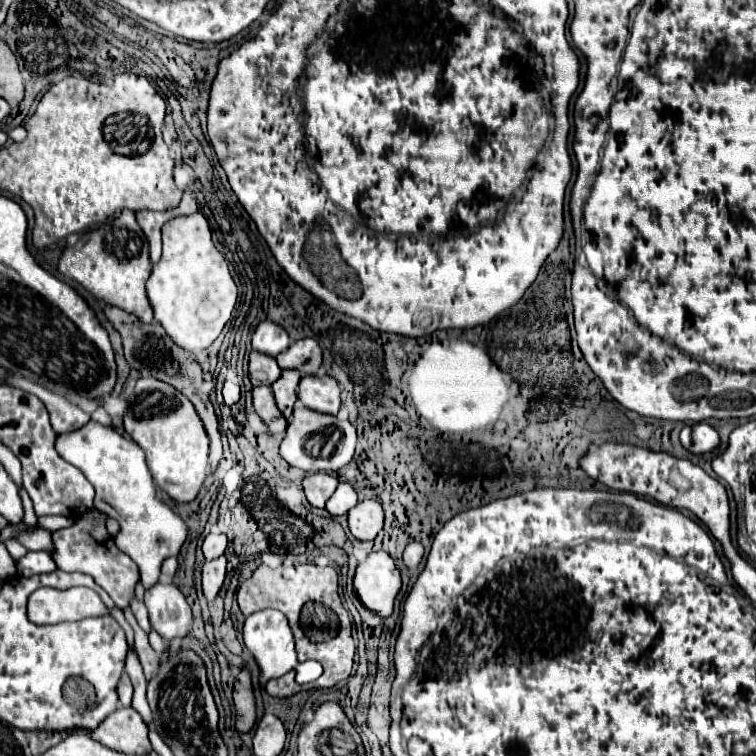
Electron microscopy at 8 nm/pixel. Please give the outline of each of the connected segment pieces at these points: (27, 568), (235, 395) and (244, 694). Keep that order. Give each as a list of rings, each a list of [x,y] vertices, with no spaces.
[[[29,551],[17,561],[17,571],[23,577],[33,577],[35,573],[51,573],[55,569],[57,565],[47,551]]]
[[[229,381],[223,384],[222,395],[226,405],[231,406],[241,398],[241,388]]]
[[[241,671],[235,679],[233,705],[235,705],[235,729],[239,733],[251,731],[257,721],[257,711],[255,711],[255,697],[253,697],[249,671]]]

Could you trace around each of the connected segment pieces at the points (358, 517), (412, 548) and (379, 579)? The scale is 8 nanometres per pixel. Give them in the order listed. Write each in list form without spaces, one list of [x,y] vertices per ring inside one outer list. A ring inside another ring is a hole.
[[[367,499],[349,511],[349,531],[359,541],[371,541],[383,529],[383,509],[377,501]]]
[[[411,543],[411,545],[407,545],[407,549],[403,551],[403,563],[407,565],[407,569],[409,569],[411,573],[417,571],[417,565],[421,563],[421,557],[423,557],[423,551],[421,551],[419,543]]]
[[[385,551],[369,553],[367,559],[357,565],[353,589],[369,611],[383,619],[389,617],[393,613],[393,601],[401,589],[401,575],[391,555]]]

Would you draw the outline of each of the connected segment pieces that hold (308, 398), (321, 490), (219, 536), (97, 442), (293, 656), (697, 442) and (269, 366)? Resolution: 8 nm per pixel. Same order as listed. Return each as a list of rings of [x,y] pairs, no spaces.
[[[303,377],[299,383],[299,401],[315,411],[337,415],[339,411],[339,385],[333,377]]]
[[[317,472],[307,475],[302,482],[302,487],[307,501],[313,507],[323,509],[325,501],[331,497],[338,484],[339,479],[337,477],[325,472]]]
[[[211,531],[205,539],[203,539],[203,555],[205,555],[205,561],[211,561],[211,559],[217,559],[225,553],[227,549],[227,537],[219,531]]]
[[[89,421],[77,431],[57,435],[55,449],[67,463],[83,471],[87,481],[95,487],[95,509],[117,519],[121,531],[115,537],[115,545],[137,563],[143,587],[149,589],[155,585],[161,575],[163,559],[179,553],[187,537],[187,525],[157,499],[157,489],[147,469],[143,449],[97,421]]]
[[[265,609],[265,611],[257,611],[257,613],[249,615],[245,621],[245,627],[243,627],[243,643],[251,651],[251,655],[255,657],[255,661],[259,665],[259,671],[261,671],[259,685],[261,687],[265,687],[265,683],[271,679],[283,677],[287,671],[295,669],[295,665],[299,663],[297,653],[295,653],[293,633],[291,633],[289,623],[281,611]]]
[[[695,423],[689,427],[691,435],[689,435],[689,445],[687,449],[693,453],[705,453],[709,449],[715,449],[719,445],[719,435],[715,429],[711,429],[707,423]]]
[[[251,353],[249,355],[249,379],[251,385],[273,385],[277,377],[281,375],[281,369],[273,357],[267,357],[263,353]]]

